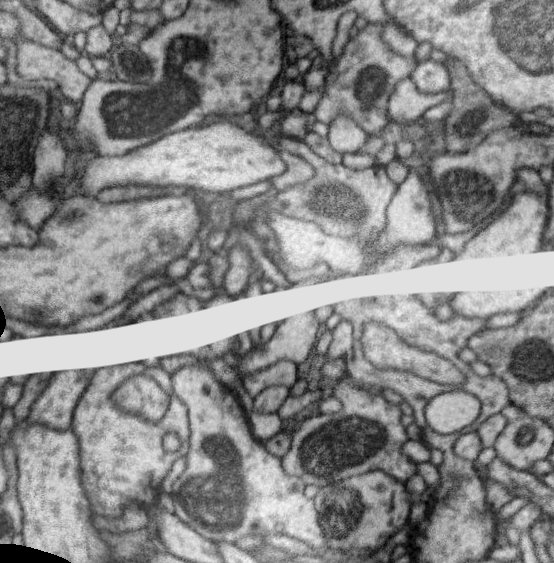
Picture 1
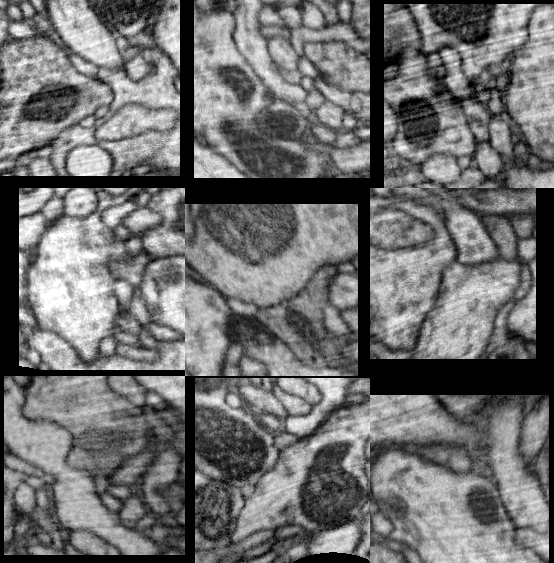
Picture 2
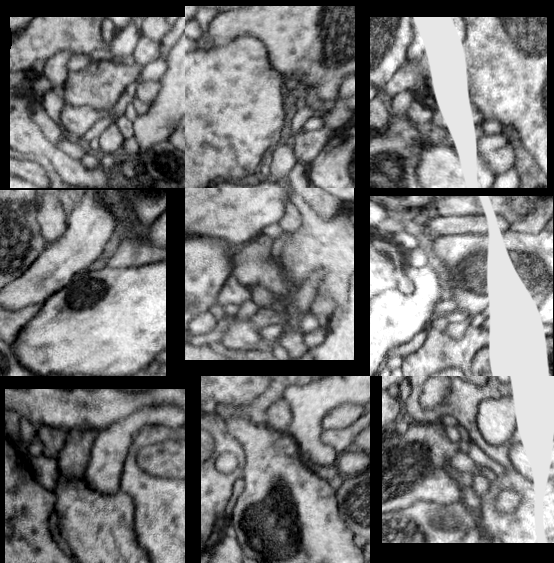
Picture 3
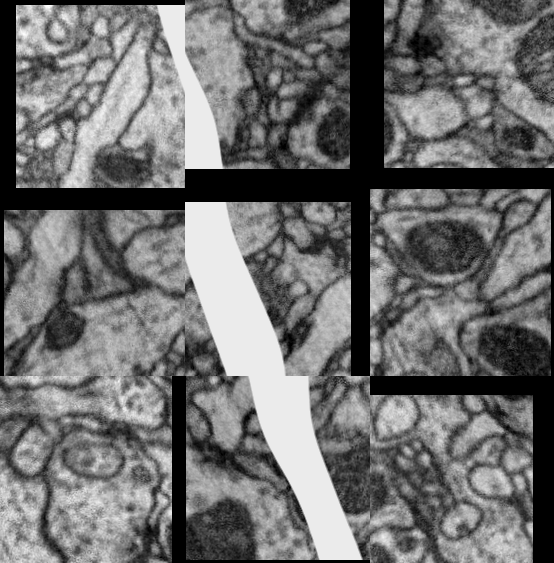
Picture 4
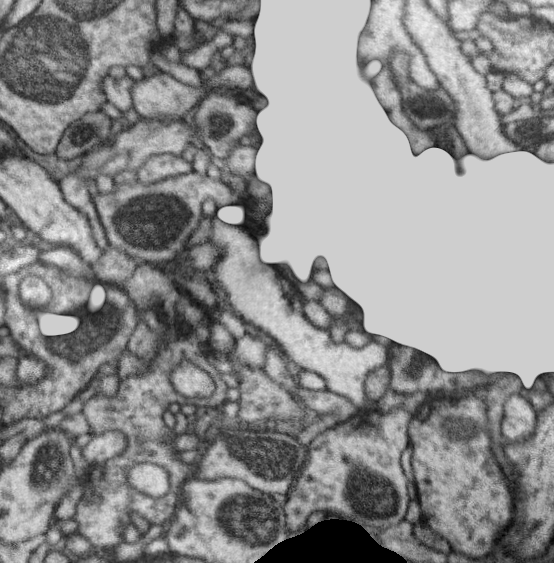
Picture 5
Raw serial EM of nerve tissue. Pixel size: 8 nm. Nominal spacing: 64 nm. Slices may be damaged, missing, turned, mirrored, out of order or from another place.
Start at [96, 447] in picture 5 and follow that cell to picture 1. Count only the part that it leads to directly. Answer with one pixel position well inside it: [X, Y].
[468, 447]

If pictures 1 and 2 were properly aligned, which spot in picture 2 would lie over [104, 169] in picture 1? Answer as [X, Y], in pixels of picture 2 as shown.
[475, 443]

